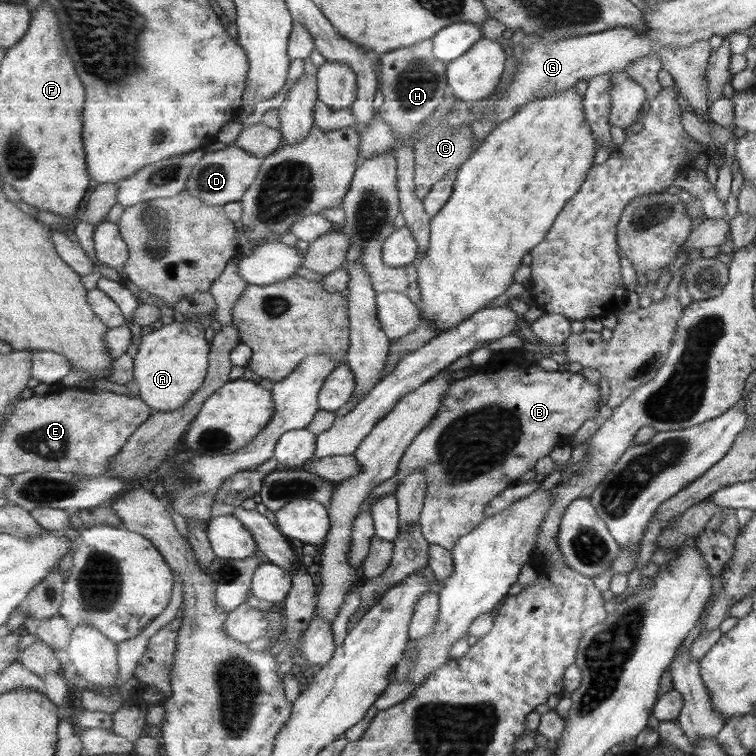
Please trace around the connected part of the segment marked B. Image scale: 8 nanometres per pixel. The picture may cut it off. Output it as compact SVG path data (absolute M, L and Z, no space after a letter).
M501 362L496 365L487 365L479 368L475 374L471 376L464 379L458 378L458 380L452 384L449 396L445 399L445 404L442 406L438 417L416 438L416 441L410 446L408 452L406 452L401 465L400 479L398 479L400 480L399 485L402 485L404 479L411 476L416 470L424 470L428 474L428 487L430 487L430 490L428 490L428 498L426 498L425 509L421 518L423 532L428 541L434 544L440 544L451 551L458 546L458 543L463 537L474 533L474 530L478 526L481 526L482 522L488 518L488 516L486 516L486 508L488 508L488 504L490 504L496 496L500 496L506 488L514 486L514 482L516 482L522 474L530 472L540 458L548 456L548 454L552 452L552 448L570 445L570 440L573 438L573 435L581 428L584 422L587 422L587 420L596 421L596 418L599 416L601 408L601 404L599 403L602 403L600 387L590 383L584 375L580 376L580 372L572 373L566 368L561 368L554 372L546 372L544 368L540 368L540 364L538 364L538 368L518 368L518 370L508 370L508 368L502 366L506 366L506 362Z

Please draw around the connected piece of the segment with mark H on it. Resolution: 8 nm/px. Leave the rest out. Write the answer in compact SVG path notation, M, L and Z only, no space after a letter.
M431 39L382 57L380 78L385 100L378 115L390 122L390 126L394 126L394 132L402 140L410 140L414 130L436 112L446 97L456 97L449 82L449 65L438 61L434 50L434 40Z

